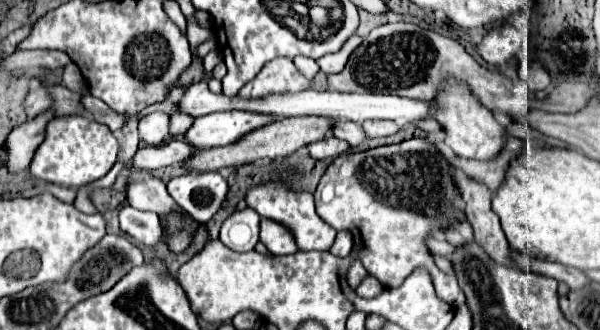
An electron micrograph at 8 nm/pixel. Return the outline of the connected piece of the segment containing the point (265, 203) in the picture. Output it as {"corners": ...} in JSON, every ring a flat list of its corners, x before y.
{"corners":[[278,179,278,181,268,181,268,183,262,183,262,185,254,185,246,191,246,197,244,201,248,203,248,207,256,209,262,217,268,217,268,219,274,219,282,225,286,225,294,237,296,237,296,243,302,251,328,251,334,243,334,237,336,237,336,229,332,229,328,223,324,223,316,209,314,209,314,197,310,191,296,191,292,189,286,181]]}

